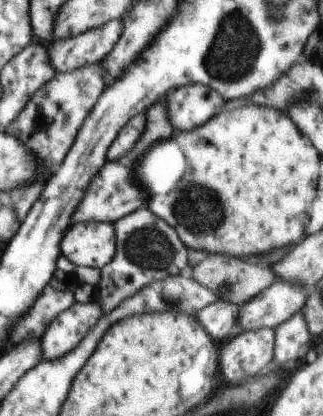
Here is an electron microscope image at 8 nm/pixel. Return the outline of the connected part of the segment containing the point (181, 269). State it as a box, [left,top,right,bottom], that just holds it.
[92,206,190,316]

